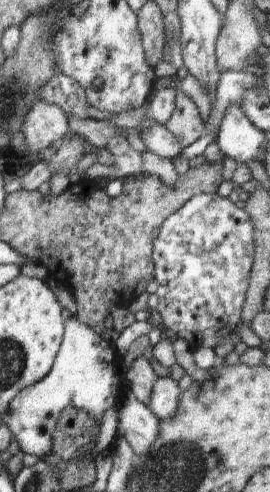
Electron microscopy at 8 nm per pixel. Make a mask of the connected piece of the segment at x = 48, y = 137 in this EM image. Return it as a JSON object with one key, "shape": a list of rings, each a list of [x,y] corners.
{"shape":[[[35,101],[23,119],[20,131],[27,142],[27,153],[37,153],[57,142],[70,132],[69,116],[57,105]]]}

